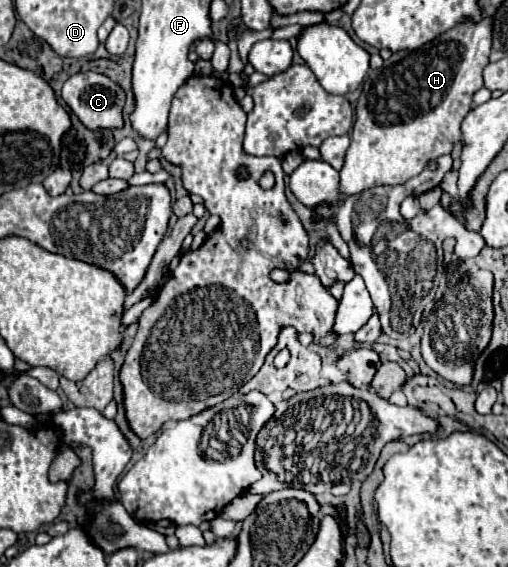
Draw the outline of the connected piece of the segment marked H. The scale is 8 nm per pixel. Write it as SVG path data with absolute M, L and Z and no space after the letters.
M484 17L482 23L462 21L432 43L422 45L418 51L392 53L380 69L370 71L356 105L356 123L350 137L352 143L340 171L340 193L354 195L374 185L402 185L420 175L428 161L450 153L454 143L462 141L460 123L472 109L474 91L482 87L482 71L488 65L490 51L492 19Z

